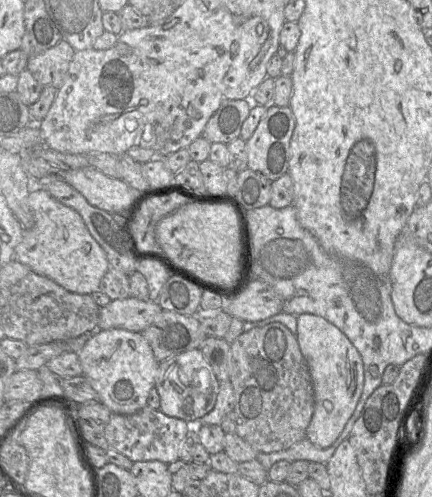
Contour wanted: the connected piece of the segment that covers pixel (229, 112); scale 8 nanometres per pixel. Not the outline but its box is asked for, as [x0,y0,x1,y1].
[202,99,250,144]

